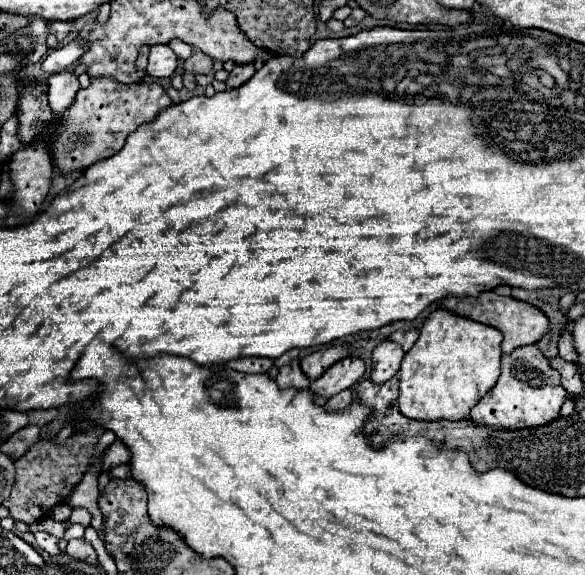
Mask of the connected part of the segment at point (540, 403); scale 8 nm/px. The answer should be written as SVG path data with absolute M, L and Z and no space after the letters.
M531 344L503 356L499 382L493 386L489 396L479 400L479 404L473 408L471 420L477 426L489 426L495 430L537 428L559 418L559 410L565 398L567 392L561 386L559 372L549 368L547 358L541 354L537 344Z

